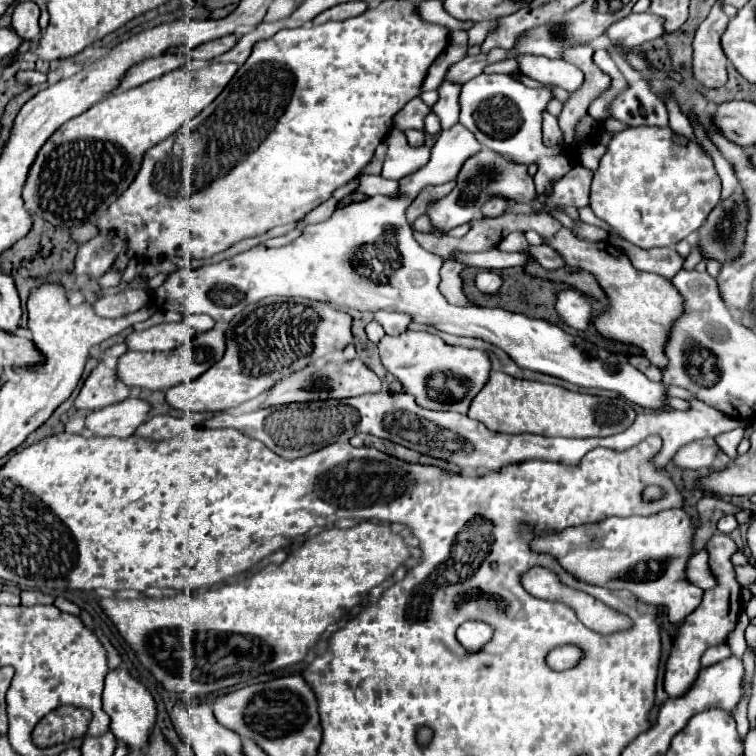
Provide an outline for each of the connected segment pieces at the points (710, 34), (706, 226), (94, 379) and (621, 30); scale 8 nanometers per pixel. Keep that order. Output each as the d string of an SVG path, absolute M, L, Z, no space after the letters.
M717 2L693 38L693 78L699 86L709 90L727 84L727 58L719 44L727 22L729 16L725 16Z
M737 186L729 198L719 200L719 204L709 212L709 216L705 218L705 222L701 224L701 228L697 232L697 248L701 250L703 258L717 260L721 264L737 260L745 246L745 226L747 224L749 224L749 208L745 204L741 186Z
M99 362L97 368L85 380L75 400L75 408L77 410L99 410L109 404L117 404L125 400L129 394L131 394L131 388L125 386L117 378L115 370L109 370Z
M651 12L645 14L629 14L627 18L613 24L605 34L615 46L633 48L647 40L659 38L663 34L663 20Z

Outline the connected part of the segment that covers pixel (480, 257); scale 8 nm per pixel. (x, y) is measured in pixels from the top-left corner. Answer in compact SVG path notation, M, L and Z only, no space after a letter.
M493 248L489 252L477 252L477 254L455 252L453 258L465 266L477 266L477 268L489 268L489 270L523 266L527 262L525 254L509 254L509 252L501 252L497 248Z

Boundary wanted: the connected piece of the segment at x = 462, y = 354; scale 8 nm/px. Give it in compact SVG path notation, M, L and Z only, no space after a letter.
M403 332L401 336L383 336L377 344L383 366L403 384L405 392L409 392L417 404L429 410L439 412L463 412L477 392L487 382L491 362L485 352L469 350L461 346L449 346L439 336L427 332Z

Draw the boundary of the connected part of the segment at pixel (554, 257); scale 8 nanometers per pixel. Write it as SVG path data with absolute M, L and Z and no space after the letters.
M541 244L541 246L529 246L527 254L531 256L531 260L535 260L545 270L555 270L555 268L565 266L563 260L561 260L561 256L553 248L549 248L549 246L545 248L545 244Z

